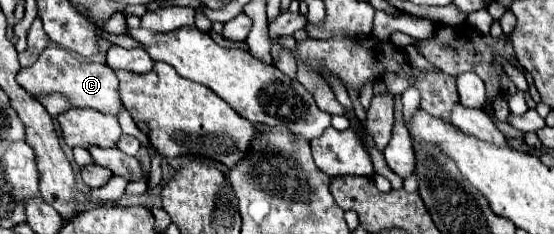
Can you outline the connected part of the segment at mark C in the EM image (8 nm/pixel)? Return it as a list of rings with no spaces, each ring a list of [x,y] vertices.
[[[52,45],[46,47],[46,53],[38,57],[34,67],[20,69],[16,81],[32,95],[44,97],[48,93],[64,95],[72,107],[92,107],[104,115],[118,115],[122,111],[122,101],[118,95],[118,79],[108,65],[102,63],[82,63],[70,51]]]

